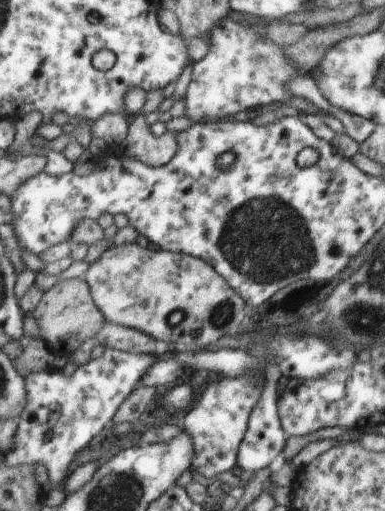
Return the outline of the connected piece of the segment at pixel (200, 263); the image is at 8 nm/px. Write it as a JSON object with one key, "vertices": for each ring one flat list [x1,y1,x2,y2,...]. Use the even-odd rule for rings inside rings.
{"vertices":[[124,241,106,250,82,277,88,280,97,308,110,323,139,329,157,340,174,343,178,349,203,349,203,345,235,333,245,319,245,303,239,293,207,261,193,255]]}

